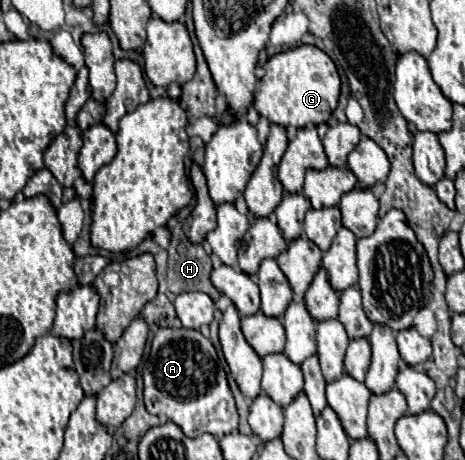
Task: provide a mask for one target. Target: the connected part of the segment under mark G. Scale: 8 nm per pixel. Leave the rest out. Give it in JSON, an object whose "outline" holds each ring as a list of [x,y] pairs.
{"outline":[[[302,45],[296,49],[282,51],[268,59],[264,65],[264,79],[258,83],[254,95],[254,107],[258,115],[266,117],[268,123],[276,123],[282,127],[316,127],[320,123],[328,123],[340,95],[340,77],[334,61],[312,45]]]}

